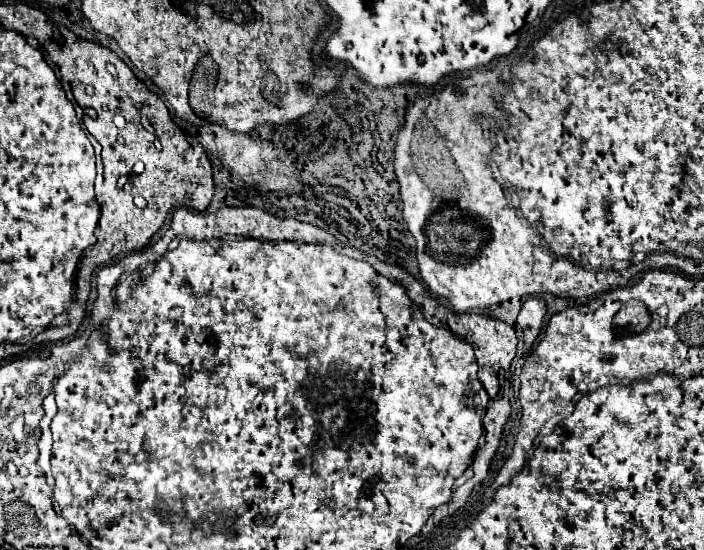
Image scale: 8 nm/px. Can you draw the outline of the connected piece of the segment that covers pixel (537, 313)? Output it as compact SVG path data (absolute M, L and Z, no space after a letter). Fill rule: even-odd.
M529 299L529 301L525 301L517 321L519 321L519 327L523 329L523 339L525 339L527 347L531 347L535 343L537 335L541 333L545 313L547 313L547 307L545 307L543 299Z

